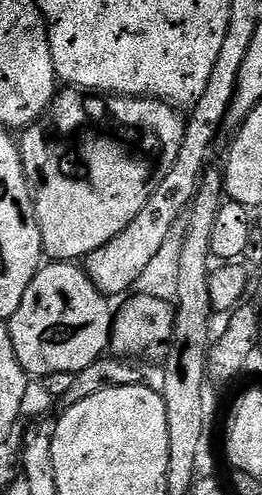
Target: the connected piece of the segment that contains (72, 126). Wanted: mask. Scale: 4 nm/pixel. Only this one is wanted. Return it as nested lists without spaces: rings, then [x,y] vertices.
[[[64,87],[57,92],[56,98],[48,106],[44,116],[29,125],[19,134],[18,144],[20,158],[26,175],[28,190],[32,193],[32,206],[34,215],[38,219],[38,231],[42,231],[42,247],[45,258],[49,262],[66,261],[69,263],[79,262],[92,252],[98,251],[106,243],[110,243],[122,231],[126,231],[137,218],[138,213],[145,207],[147,200],[155,193],[155,189],[166,179],[167,173],[172,167],[178,151],[182,148],[185,118],[180,117],[181,110],[177,106],[169,105],[166,101],[157,101],[155,97],[129,97],[127,95],[85,95],[75,87]]]

